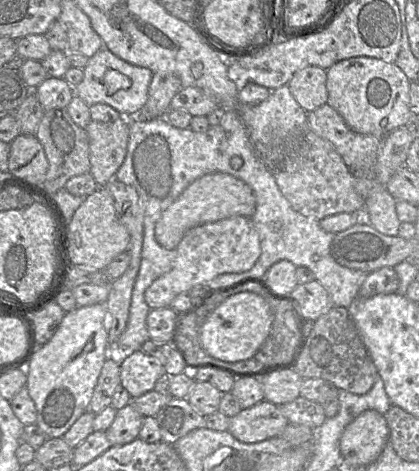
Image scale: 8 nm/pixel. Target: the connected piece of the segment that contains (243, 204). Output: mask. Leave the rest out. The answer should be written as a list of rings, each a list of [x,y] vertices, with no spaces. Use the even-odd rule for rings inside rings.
[[[226,173],[206,174],[192,182],[181,195],[165,209],[155,225],[155,239],[167,250],[174,250],[185,233],[196,226],[233,216],[251,217],[256,208],[252,189],[242,180]]]

